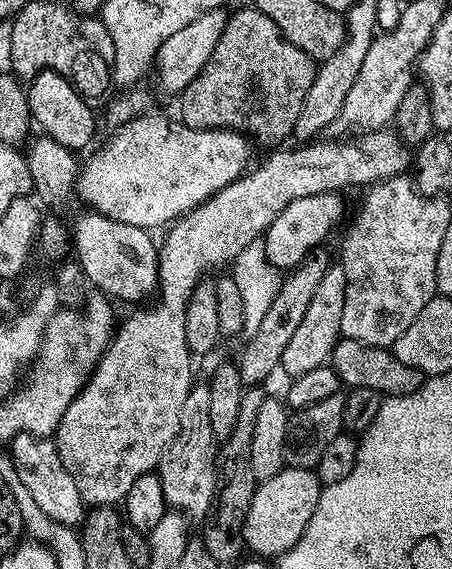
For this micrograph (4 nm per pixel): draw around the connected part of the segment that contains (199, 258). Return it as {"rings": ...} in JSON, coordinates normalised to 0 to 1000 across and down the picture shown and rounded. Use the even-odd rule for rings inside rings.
{"rings":[[[874,228],[808,230],[794,241],[763,244],[770,244],[763,251],[690,248],[679,255],[655,255],[664,258],[648,265],[604,264],[611,265],[604,272],[588,274],[575,288],[569,285],[555,299],[496,327],[447,362],[400,380],[365,408],[369,413],[361,427],[356,424],[352,429],[347,443],[352,494],[345,515],[354,518],[354,531],[338,540],[303,538],[303,547],[268,575],[263,569],[254,576],[230,626],[212,636],[212,647],[195,661],[186,685],[164,698],[164,705],[155,705],[155,719],[146,719],[139,740],[124,749],[119,759],[128,796],[155,838],[164,838],[164,852],[173,852],[173,866],[188,886],[257,888],[272,880],[279,866],[288,866],[288,852],[296,852],[305,838],[334,835],[352,822],[354,808],[363,805],[381,770],[396,761],[398,721],[429,678],[429,626],[412,599],[412,536],[454,480],[469,478],[465,475],[496,462],[511,464],[544,431],[569,425],[606,381],[615,381],[615,374],[642,360],[642,353],[659,346],[695,346],[715,336],[752,339],[759,329],[779,329],[785,322],[841,322],[847,315],[867,315],[905,299],[905,260]]]}

